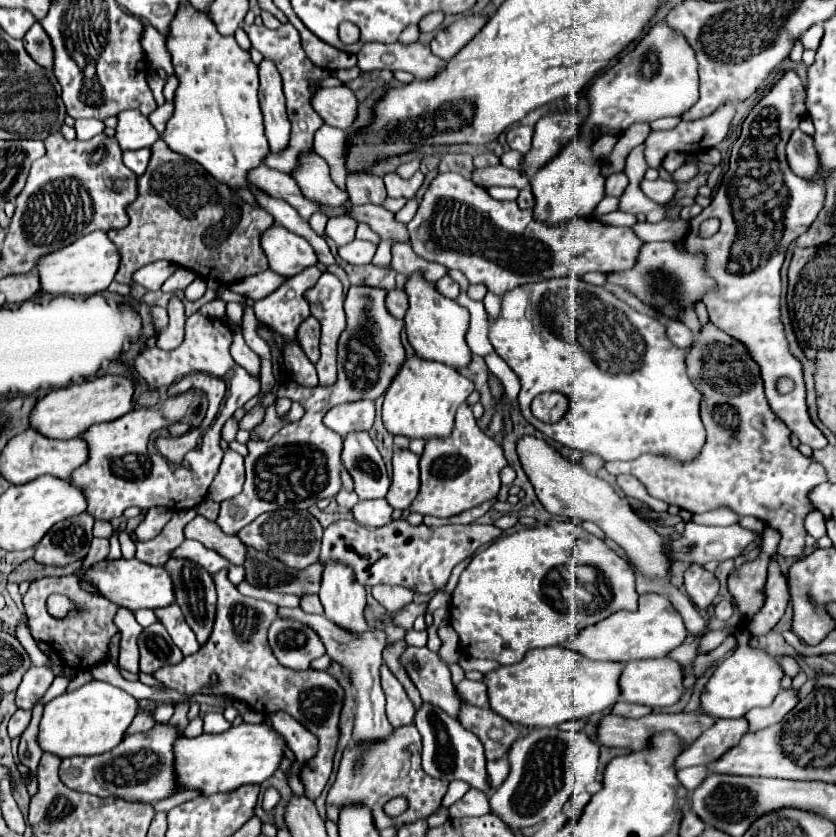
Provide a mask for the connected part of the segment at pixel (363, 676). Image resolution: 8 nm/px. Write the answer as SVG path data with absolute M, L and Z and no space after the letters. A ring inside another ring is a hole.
M280 608L278 616L290 616L294 620L302 620L304 624L310 624L310 628L314 628L318 632L318 636L322 636L322 642L326 644L328 654L342 664L350 678L352 684L356 688L356 720L354 720L354 736L352 742L372 742L372 740L382 740L392 732L392 726L386 718L386 698L384 698L384 690L380 686L380 666L382 666L382 650L386 648L388 640L386 640L386 632L384 630L376 630L376 628L368 628L366 632L350 632L346 628L340 628L338 624L334 624L332 620L328 620L324 614L320 616L310 616L306 612L302 612L300 608Z

